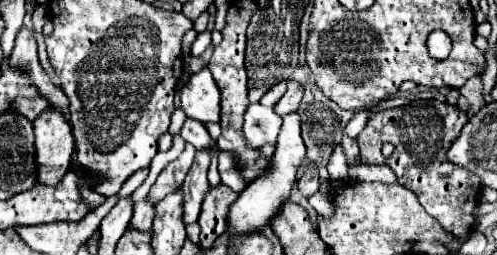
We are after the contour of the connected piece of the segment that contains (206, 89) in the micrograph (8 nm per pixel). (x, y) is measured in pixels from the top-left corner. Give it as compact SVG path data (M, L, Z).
M204 67L202 71L194 73L182 89L182 109L186 117L202 121L202 123L218 123L221 113L221 94L212 79L212 73Z

